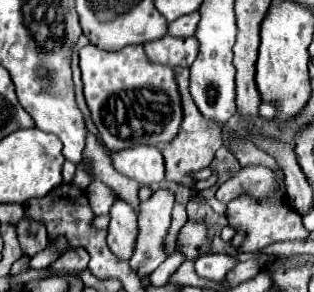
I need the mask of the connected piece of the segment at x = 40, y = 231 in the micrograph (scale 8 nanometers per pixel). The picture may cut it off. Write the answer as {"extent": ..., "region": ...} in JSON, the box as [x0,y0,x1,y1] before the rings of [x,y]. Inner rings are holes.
{"extent":[16,219,48,255],"region":[[[24,219],[24,223],[16,225],[16,233],[18,233],[18,241],[20,247],[26,255],[36,255],[38,251],[42,251],[48,245],[48,235],[46,235],[46,227],[40,221],[30,221]]]}

